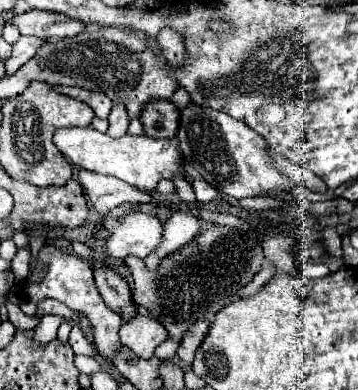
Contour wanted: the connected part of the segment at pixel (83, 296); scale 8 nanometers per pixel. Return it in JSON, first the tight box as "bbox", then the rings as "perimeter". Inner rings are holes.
{"bbox":[24,246,122,362],"perimeter":[[[44,246],[40,250],[38,256],[38,268],[34,272],[42,272],[42,266],[48,264],[48,272],[44,276],[42,282],[38,284],[30,284],[24,290],[24,298],[32,300],[32,302],[42,302],[46,298],[54,298],[62,304],[66,304],[70,310],[84,314],[92,328],[94,328],[94,346],[100,358],[104,358],[106,362],[112,362],[112,358],[116,356],[116,352],[120,350],[120,338],[118,338],[118,328],[122,324],[122,320],[116,316],[116,312],[112,312],[104,302],[102,296],[98,294],[98,288],[94,284],[94,276],[92,276],[92,268],[88,264],[82,262],[82,258],[74,256],[74,254],[64,254],[52,246]]]}

